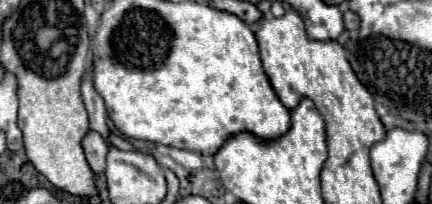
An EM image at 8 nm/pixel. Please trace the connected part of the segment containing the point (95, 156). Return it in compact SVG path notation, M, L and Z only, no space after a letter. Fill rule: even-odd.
M89 132L83 138L83 148L85 148L85 156L87 156L87 162L93 168L93 172L103 174L105 172L105 164L107 164L109 142L99 132Z

